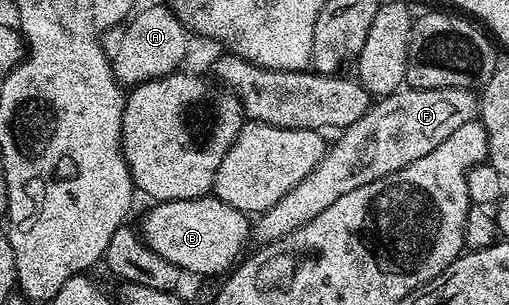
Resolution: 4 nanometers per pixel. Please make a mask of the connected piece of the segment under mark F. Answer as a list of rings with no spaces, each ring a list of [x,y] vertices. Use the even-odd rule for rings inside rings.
[[[404,87],[383,96],[364,117],[341,128],[339,135],[342,136],[329,144],[326,156],[312,173],[308,173],[308,177],[304,177],[304,181],[300,181],[300,185],[288,189],[276,205],[253,220],[253,242],[265,245],[288,237],[288,233],[312,221],[316,213],[324,213],[324,209],[328,209],[332,201],[344,197],[344,193],[380,181],[380,177],[388,177],[388,173],[396,173],[396,169],[404,169],[404,165],[412,165],[412,161],[432,153],[440,141],[445,141],[451,133],[456,133],[456,129],[477,118],[479,111],[479,96],[471,88],[420,90]]]

